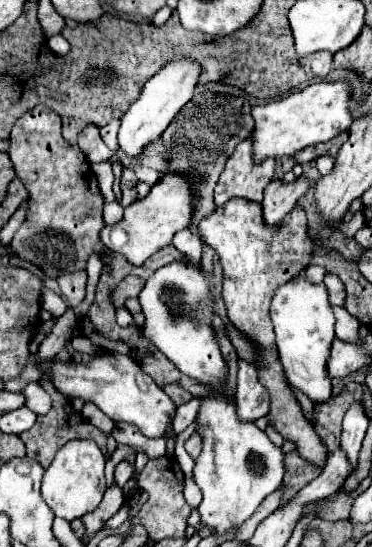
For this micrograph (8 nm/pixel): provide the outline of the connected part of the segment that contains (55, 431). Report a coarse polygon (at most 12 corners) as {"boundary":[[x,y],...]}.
{"boundary":[[48,373],[40,379],[52,409],[20,439],[44,469],[72,439],[92,439],[104,457],[108,435],[78,413],[72,425],[66,405]]}

